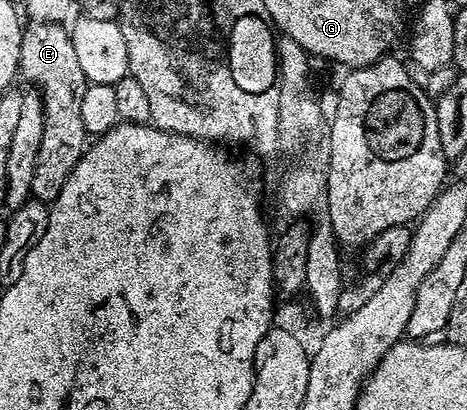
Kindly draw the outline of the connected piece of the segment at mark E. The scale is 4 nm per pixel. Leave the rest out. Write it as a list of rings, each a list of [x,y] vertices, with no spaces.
[[[30,23],[22,34],[18,69],[20,79],[25,79],[29,86],[40,92],[45,101],[43,142],[39,142],[39,158],[35,158],[29,195],[52,205],[87,147],[87,133],[83,126],[83,94],[87,81],[79,66],[79,58],[75,58],[69,28],[65,24]]]

